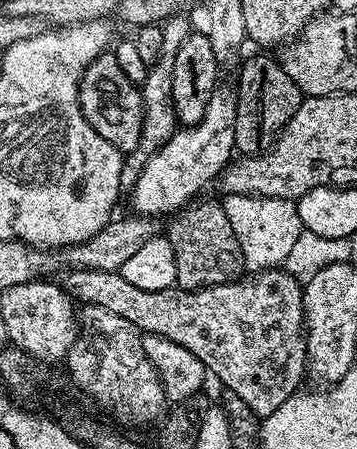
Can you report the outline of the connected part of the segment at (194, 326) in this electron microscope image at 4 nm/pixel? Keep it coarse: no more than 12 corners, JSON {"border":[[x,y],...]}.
{"border":[[282,267],[144,291],[68,269],[75,302],[187,348],[258,418],[307,376]]}

